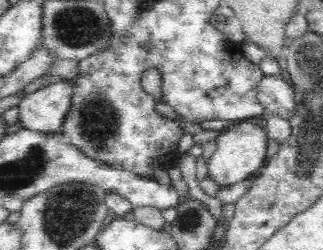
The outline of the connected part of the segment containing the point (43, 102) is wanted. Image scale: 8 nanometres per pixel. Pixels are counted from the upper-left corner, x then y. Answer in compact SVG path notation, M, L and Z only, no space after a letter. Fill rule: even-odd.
M61 79L27 94L17 106L20 124L36 132L59 130L70 108L72 92L71 81Z

